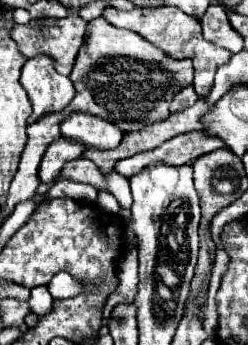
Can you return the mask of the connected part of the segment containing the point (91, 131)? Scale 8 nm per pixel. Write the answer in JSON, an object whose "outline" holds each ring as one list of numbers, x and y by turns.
{"outline":[[76,112,68,120,62,122,62,136,66,140,80,142,86,148,112,150,122,142,124,134,114,124,110,124,98,116]]}

